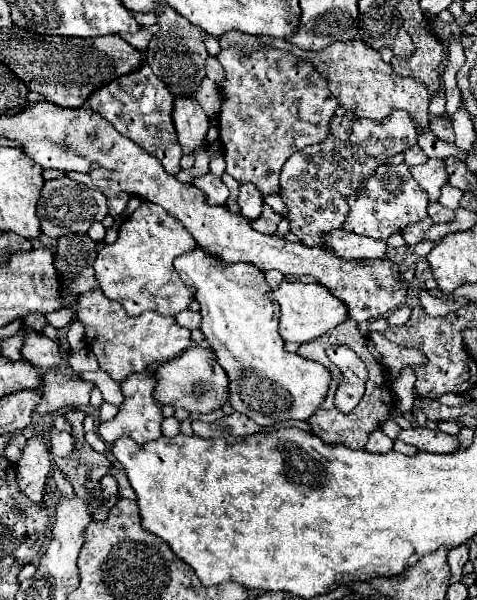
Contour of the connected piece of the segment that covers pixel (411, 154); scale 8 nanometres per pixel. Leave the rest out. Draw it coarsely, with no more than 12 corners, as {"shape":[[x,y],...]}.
{"shape":[[416,144],[404,151],[408,165],[423,164],[428,157]]}

